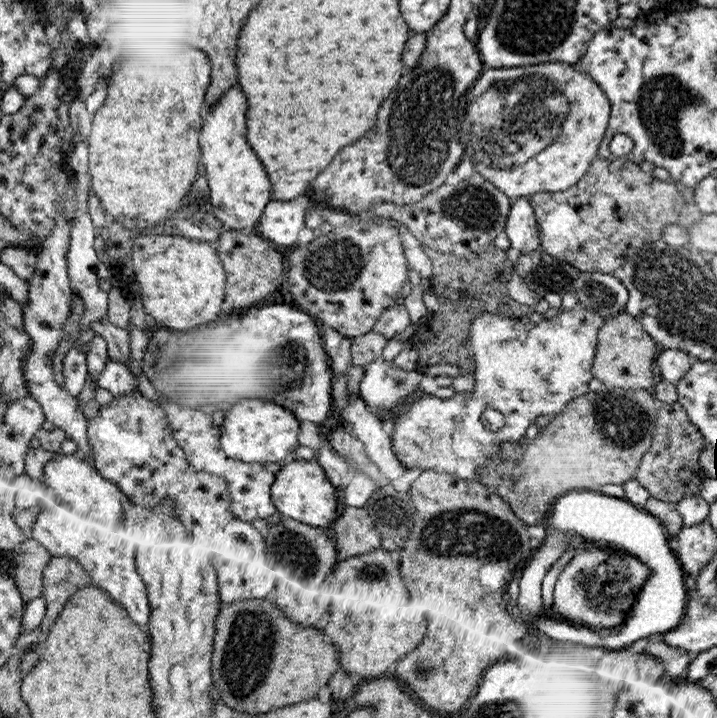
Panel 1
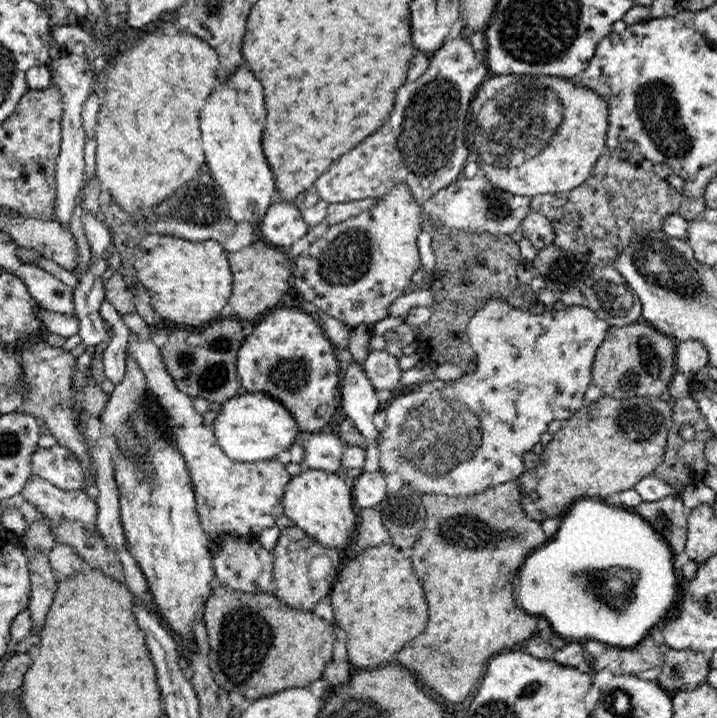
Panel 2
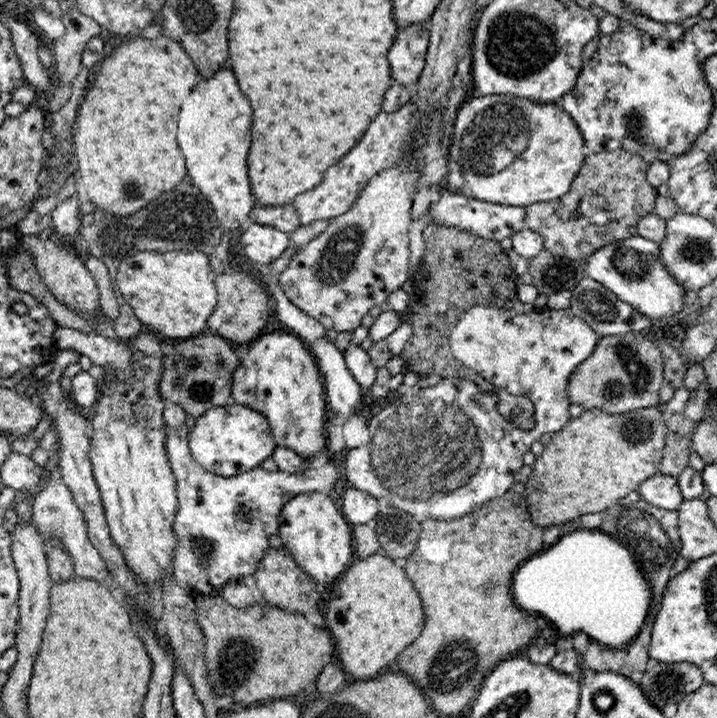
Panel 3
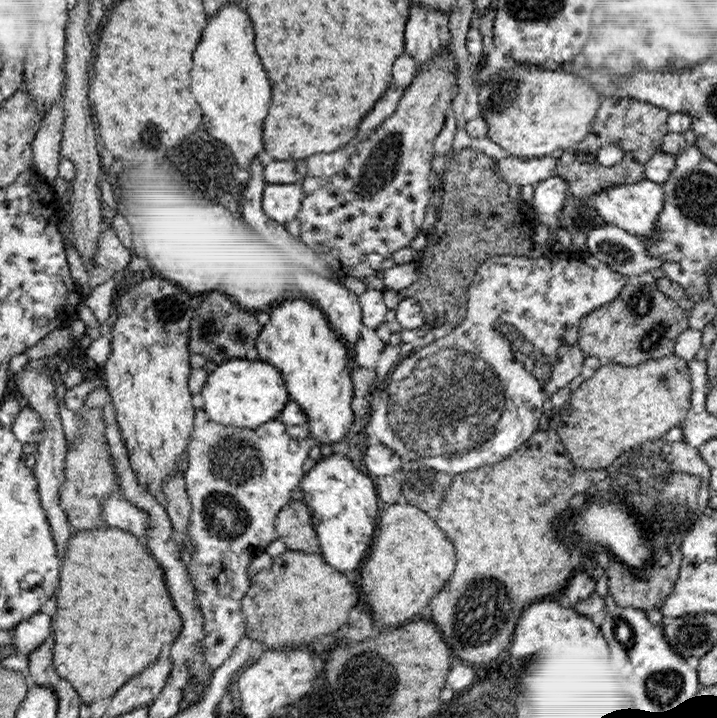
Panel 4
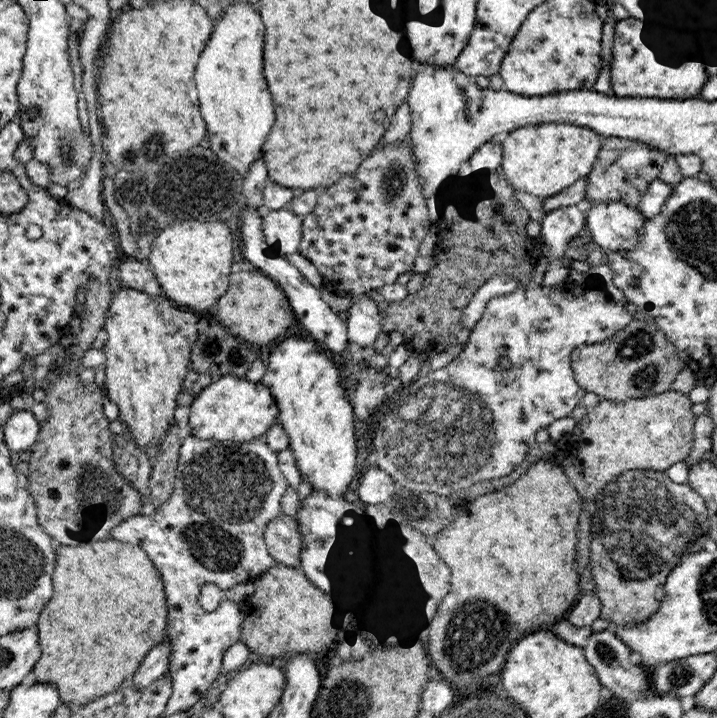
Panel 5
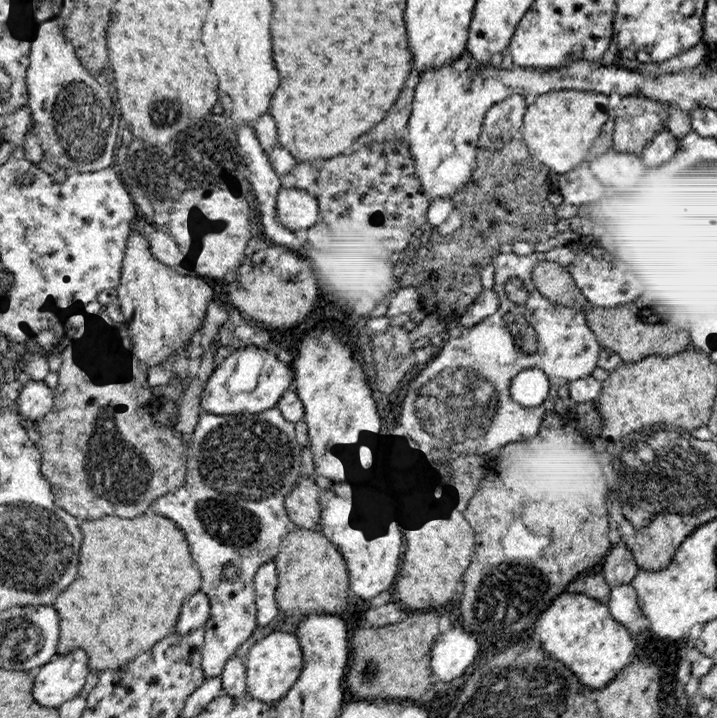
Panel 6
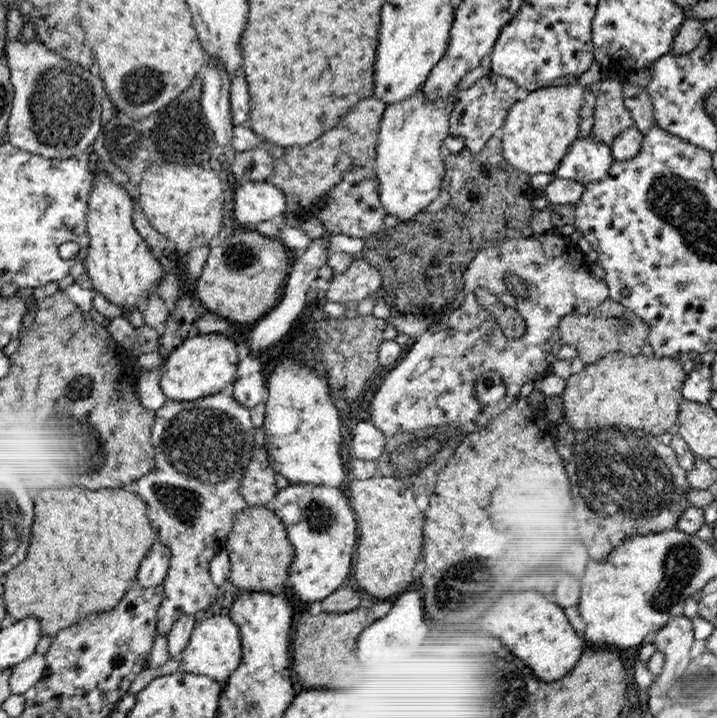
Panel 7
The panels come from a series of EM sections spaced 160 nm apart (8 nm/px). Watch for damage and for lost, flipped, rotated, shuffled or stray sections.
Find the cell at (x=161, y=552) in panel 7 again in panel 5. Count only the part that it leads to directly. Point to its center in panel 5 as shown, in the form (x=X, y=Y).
(x=156, y=664)

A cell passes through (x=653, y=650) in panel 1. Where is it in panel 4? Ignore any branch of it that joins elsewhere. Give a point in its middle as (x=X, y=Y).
(x=694, y=635)

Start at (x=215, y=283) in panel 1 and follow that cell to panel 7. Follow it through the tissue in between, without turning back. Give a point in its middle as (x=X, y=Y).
(x=184, y=203)

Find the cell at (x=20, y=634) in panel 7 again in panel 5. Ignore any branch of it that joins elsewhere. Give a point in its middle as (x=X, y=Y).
(x=33, y=709)

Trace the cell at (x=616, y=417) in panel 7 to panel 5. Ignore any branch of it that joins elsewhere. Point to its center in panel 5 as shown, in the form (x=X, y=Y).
(x=654, y=433)

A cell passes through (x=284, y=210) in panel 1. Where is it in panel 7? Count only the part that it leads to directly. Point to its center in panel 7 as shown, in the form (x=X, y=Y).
(x=255, y=202)

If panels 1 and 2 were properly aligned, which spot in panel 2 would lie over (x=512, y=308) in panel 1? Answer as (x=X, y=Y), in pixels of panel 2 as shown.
(x=518, y=310)

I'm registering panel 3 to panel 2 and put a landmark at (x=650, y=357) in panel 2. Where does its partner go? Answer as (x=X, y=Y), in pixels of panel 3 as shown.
(x=634, y=368)

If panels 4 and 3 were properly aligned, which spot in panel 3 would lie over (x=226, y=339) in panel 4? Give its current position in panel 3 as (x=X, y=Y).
(x=208, y=381)

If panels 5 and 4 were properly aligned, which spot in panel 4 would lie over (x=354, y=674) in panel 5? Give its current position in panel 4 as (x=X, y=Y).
(x=368, y=645)

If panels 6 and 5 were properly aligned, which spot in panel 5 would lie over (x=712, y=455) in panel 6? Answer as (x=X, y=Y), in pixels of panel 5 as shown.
(x=692, y=491)

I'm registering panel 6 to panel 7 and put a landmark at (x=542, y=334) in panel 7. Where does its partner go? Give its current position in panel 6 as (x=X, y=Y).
(x=578, y=330)

